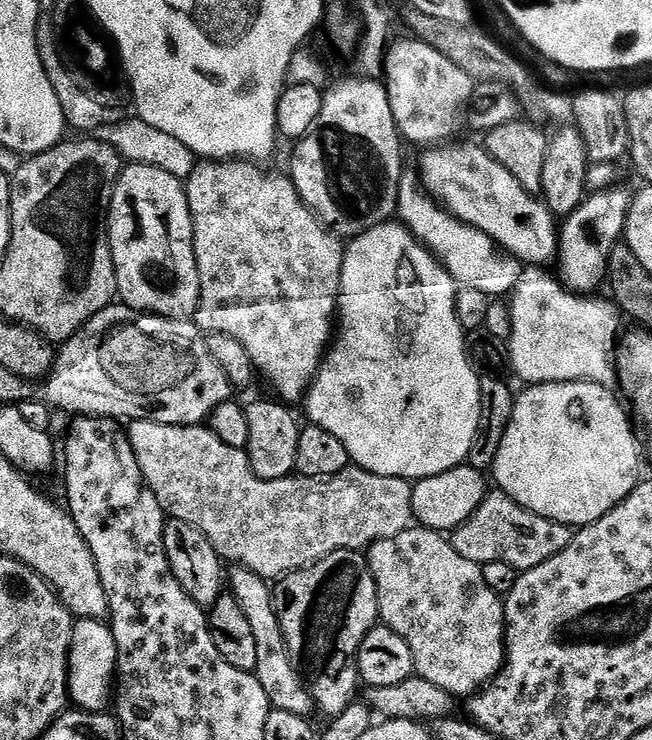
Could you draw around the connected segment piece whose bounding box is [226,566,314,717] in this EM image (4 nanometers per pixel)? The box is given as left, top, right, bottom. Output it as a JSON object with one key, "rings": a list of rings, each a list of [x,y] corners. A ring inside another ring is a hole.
{"rings":[[[233,567],[233,572],[226,578],[226,584],[232,587],[231,599],[250,624],[250,634],[254,634],[254,646],[258,648],[258,662],[254,675],[262,682],[262,690],[266,690],[268,700],[273,709],[288,711],[290,714],[307,717],[308,711],[313,711],[312,693],[306,687],[305,681],[296,673],[292,665],[290,650],[280,631],[278,613],[271,606],[270,584],[265,577],[254,574],[249,568]]]}

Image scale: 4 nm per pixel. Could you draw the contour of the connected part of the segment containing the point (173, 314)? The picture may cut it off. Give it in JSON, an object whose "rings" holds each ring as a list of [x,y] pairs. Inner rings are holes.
{"rings":[[[129,163],[118,179],[120,181],[112,192],[112,205],[108,208],[108,248],[112,251],[119,299],[128,307],[151,312],[153,316],[167,316],[170,320],[195,317],[196,309],[200,307],[202,264],[196,261],[196,244],[192,241],[196,232],[192,229],[192,208],[184,193],[185,185],[166,170],[139,163]]]}

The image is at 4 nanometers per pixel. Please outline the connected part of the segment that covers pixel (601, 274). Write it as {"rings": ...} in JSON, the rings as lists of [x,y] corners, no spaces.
{"rings":[[[600,190],[589,195],[579,208],[566,216],[558,232],[559,279],[570,292],[581,294],[599,293],[600,283],[609,275],[608,260],[617,241],[622,236],[622,212],[616,209],[611,191]]]}

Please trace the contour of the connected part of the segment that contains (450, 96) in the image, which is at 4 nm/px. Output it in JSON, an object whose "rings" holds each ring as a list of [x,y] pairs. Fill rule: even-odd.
{"rings":[[[409,38],[394,44],[387,49],[382,61],[382,84],[388,90],[390,110],[394,110],[396,127],[404,130],[407,124],[416,124],[417,132],[409,136],[407,133],[407,143],[409,140],[412,144],[435,145],[445,139],[444,132],[451,130],[452,115],[471,96],[473,99],[472,76],[466,74],[466,70],[458,70],[458,66],[454,66],[446,54],[438,54],[438,50],[434,50],[434,46],[424,40]]]}

